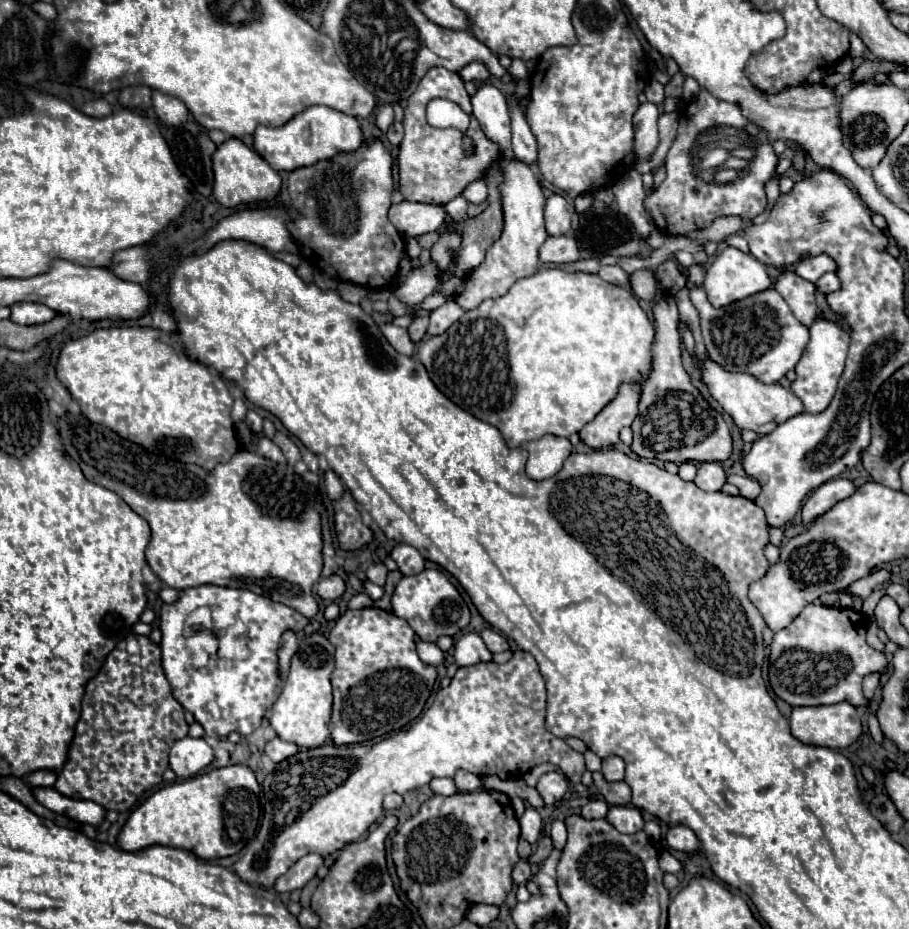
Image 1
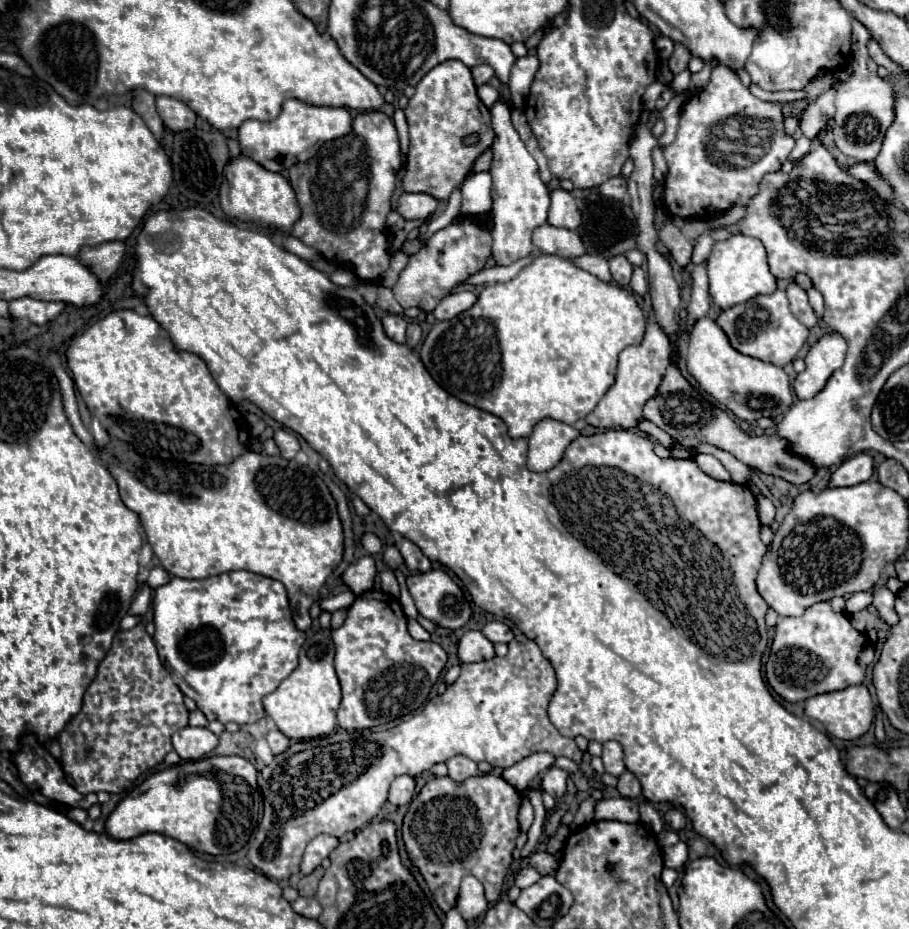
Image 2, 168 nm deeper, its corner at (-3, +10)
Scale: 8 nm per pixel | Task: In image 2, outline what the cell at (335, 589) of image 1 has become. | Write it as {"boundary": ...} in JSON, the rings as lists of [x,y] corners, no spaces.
{"boundary":[[[361,556],[359,560],[355,560],[345,570],[343,580],[359,596],[359,594],[363,594],[363,592],[367,592],[367,590],[373,588],[375,576],[377,576],[377,566],[375,566],[373,556]]]}

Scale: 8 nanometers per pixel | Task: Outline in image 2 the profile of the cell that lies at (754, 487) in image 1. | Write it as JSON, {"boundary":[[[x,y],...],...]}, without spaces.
{"boundary":[[[697,444],[695,448],[689,448],[689,454],[691,456],[697,456],[697,454],[711,454],[711,456],[715,456],[727,468],[727,472],[731,474],[731,480],[735,484],[745,484],[747,478],[751,476],[751,468],[749,466],[745,466],[743,462],[739,462],[729,452],[725,452],[721,448],[715,448],[713,444]]]}

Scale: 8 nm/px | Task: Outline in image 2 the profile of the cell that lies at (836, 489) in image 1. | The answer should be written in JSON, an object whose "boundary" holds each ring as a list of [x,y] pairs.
{"boundary":[[[861,452],[847,458],[831,476],[829,486],[855,486],[873,476],[873,456]]]}

